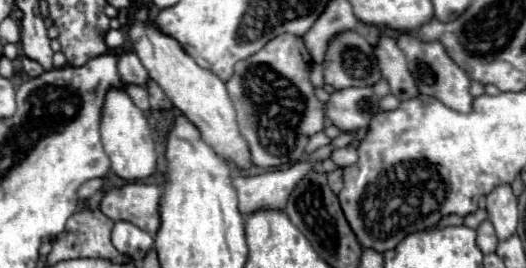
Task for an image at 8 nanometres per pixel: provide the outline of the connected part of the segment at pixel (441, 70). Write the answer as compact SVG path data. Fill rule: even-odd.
M399 33L397 45L399 45L399 49L405 53L405 57L407 57L407 65L409 65L409 71L411 71L415 83L417 83L419 93L431 95L431 97L439 99L441 103L445 103L447 107L451 107L451 109L455 109L455 111L461 111L461 113L471 111L473 97L471 97L471 93L469 93L469 77L467 77L465 71L447 55L447 51L445 51L445 47L441 45L441 41L421 41L421 39L415 37L415 35Z

